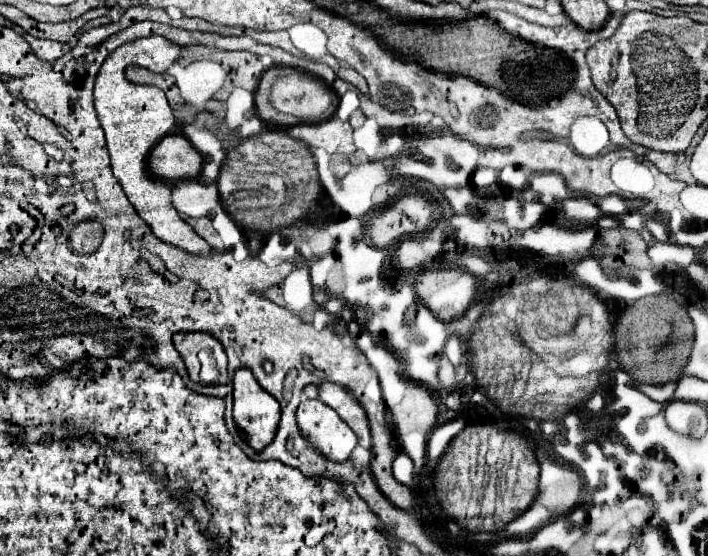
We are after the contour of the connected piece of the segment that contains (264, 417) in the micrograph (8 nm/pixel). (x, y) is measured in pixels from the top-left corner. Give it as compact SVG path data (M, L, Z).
M241 367L235 371L233 375L233 399L235 399L235 407L233 407L233 419L237 423L237 429L245 435L245 441L255 449L261 451L263 447L267 447L277 431L277 423L281 419L281 409L279 403L261 389L261 385L255 381L253 373L247 367Z

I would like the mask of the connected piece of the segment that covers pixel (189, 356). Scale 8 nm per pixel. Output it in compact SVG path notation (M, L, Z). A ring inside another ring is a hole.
M175 333L173 335L173 345L179 351L181 359L187 365L189 377L197 377L197 353L201 349L211 349L215 359L217 359L217 367L221 371L221 383L227 381L227 355L223 351L223 345L209 333Z

